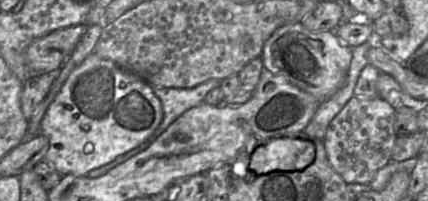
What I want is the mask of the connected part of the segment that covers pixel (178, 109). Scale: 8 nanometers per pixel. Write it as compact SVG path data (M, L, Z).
M210 79L193 88L153 87L153 92L161 101L163 110L163 119L153 134L136 148L118 156L115 160L106 165L89 171L86 176L88 178L99 177L145 150L179 116L181 116L187 110L194 108L202 103L207 93L216 87L220 87L221 83L222 80Z

